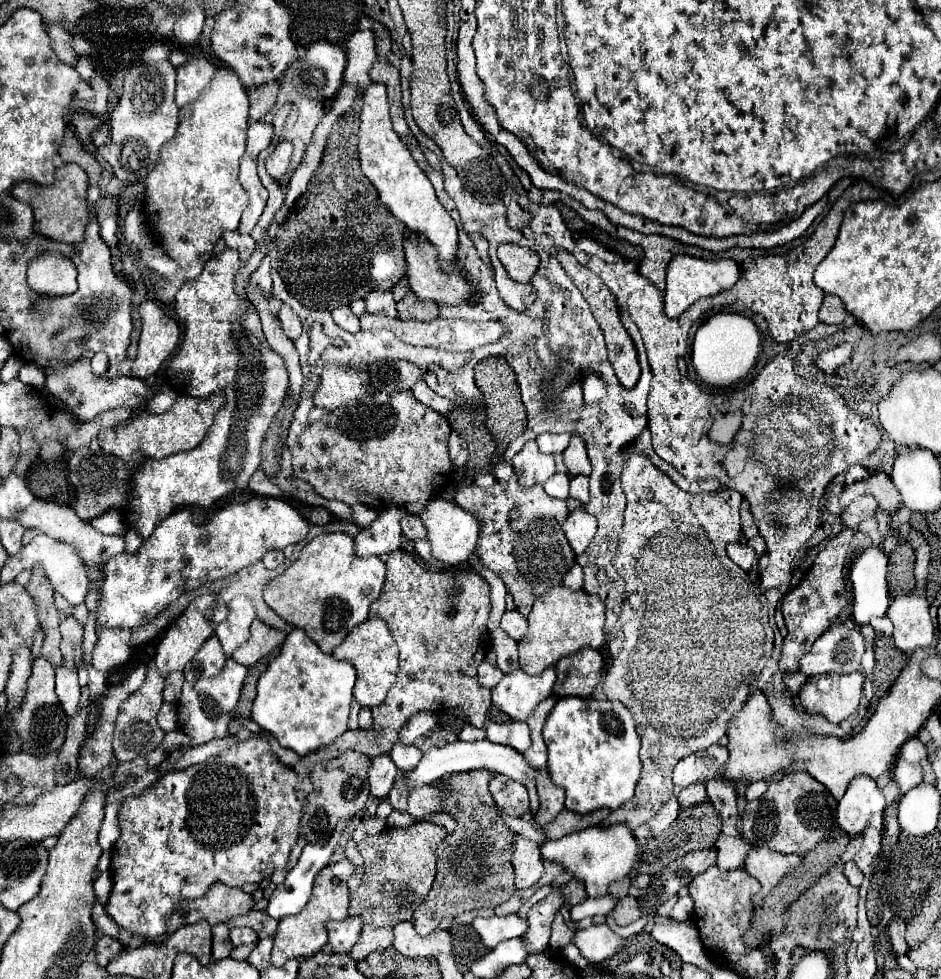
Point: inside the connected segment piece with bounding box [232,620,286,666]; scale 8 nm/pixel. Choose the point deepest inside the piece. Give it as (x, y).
(264, 638)

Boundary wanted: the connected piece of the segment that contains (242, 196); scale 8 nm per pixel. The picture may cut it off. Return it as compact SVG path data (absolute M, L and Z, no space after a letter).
M222 68L198 100L186 108L176 136L160 150L160 164L146 178L146 212L154 218L168 256L180 266L170 278L160 274L152 278L152 290L160 302L172 302L180 286L202 272L222 234L238 228L242 210L248 206L248 194L238 182L238 162L246 148L246 130L246 88L232 70Z

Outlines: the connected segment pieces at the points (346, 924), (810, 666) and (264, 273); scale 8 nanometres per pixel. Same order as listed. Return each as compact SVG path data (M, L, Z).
M348 916L340 922L328 922L328 936L332 952L350 952L350 948L356 944L362 930L362 920L358 916Z
M834 622L812 646L812 650L800 660L800 672L804 676L818 674L850 674L860 668L864 654L864 638L856 626L844 626Z
M266 254L264 256L264 260L262 260L262 264L256 268L256 272L252 272L252 276L250 276L260 288L262 288L262 292L264 292L264 296L270 300L272 298L272 278L270 278L270 256Z

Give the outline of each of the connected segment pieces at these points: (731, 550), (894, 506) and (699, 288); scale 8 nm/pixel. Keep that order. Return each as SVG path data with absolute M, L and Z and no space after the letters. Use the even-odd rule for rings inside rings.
M728 544L728 556L730 560L734 560L742 570L750 570L750 566L756 560L756 552L748 546L748 544Z
M876 472L876 474L868 476L866 480L860 480L860 482L854 482L852 486L846 486L844 492L840 494L840 508L846 508L850 504L850 500L854 500L856 496L862 496L862 494L874 496L878 500L878 506L884 512L894 514L902 508L900 494L898 494L896 486L892 484L890 476L884 472Z
M674 256L668 264L666 274L666 294L664 294L664 312L668 318L678 318L688 306L700 298L708 298L732 288L740 278L740 268L734 260L704 260L694 256Z

